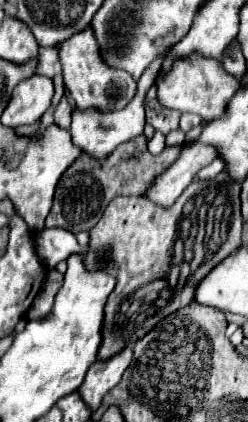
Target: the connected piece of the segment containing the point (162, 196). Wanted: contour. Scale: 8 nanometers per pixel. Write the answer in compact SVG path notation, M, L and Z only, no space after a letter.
M200 139L184 143L176 163L172 163L172 167L168 167L168 171L164 171L164 175L160 175L156 183L152 183L146 197L152 199L154 203L170 207L180 197L180 193L192 183L196 173L202 167L210 165L218 155L220 153L216 147L206 145Z

